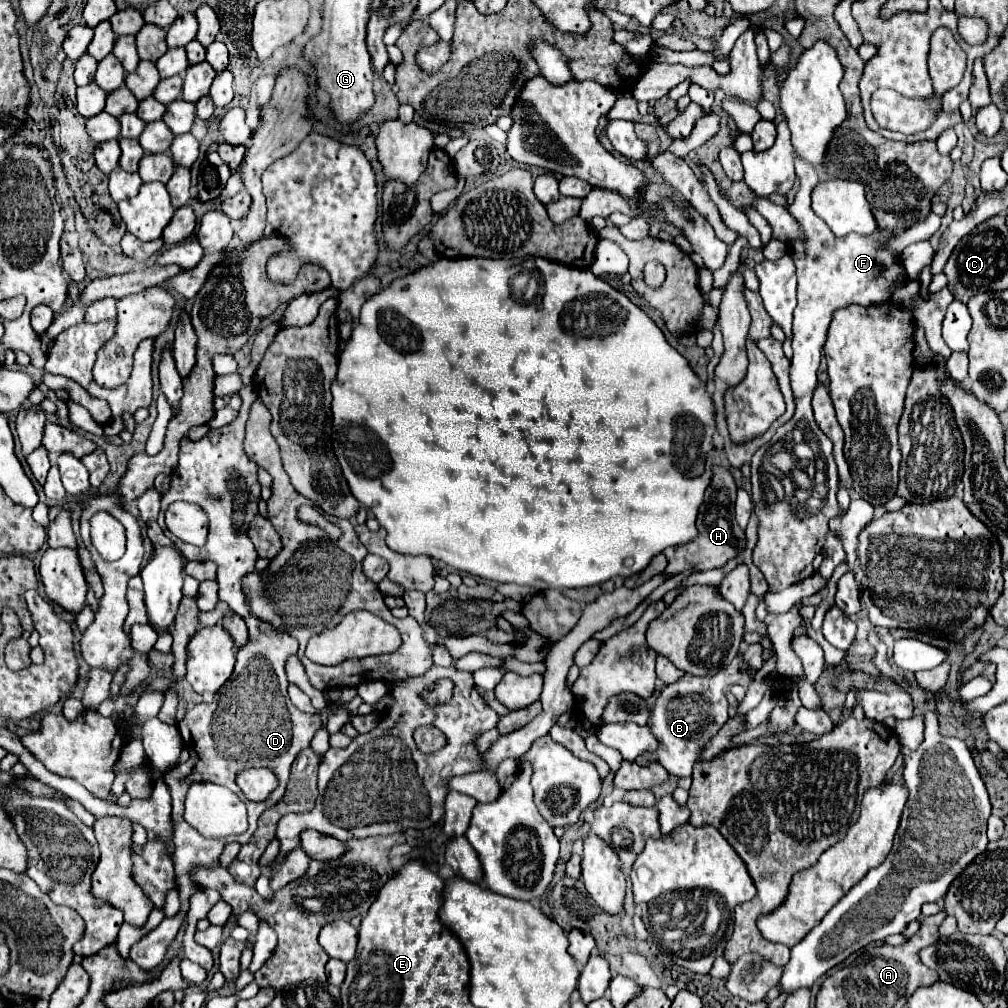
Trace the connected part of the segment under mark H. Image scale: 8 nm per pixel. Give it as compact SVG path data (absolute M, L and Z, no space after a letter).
M714 466L712 482L704 494L704 502L702 502L698 518L696 518L698 538L674 548L674 554L668 560L668 568L666 568L668 574L678 574L686 568L698 568L698 570L722 568L730 558L734 558L744 548L746 536L744 536L744 530L734 520L734 512L732 512L734 502L736 502L736 482L734 482L732 474L722 466Z

